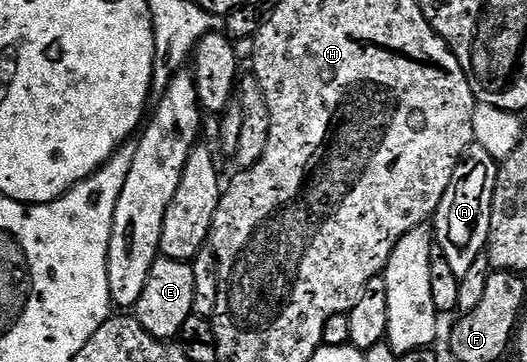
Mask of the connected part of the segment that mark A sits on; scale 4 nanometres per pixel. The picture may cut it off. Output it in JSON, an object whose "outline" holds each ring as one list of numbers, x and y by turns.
{"outline":[[473,141,466,147,466,153,458,161,454,169,454,177,450,177,450,185,442,197,434,216,434,243,435,246,442,249,442,257,450,264,450,269,461,279,466,277,470,265,478,261,480,255,488,250,488,238,490,237,490,209,494,201,494,185,496,184,496,173,498,170,498,161,486,153,482,145]]}

